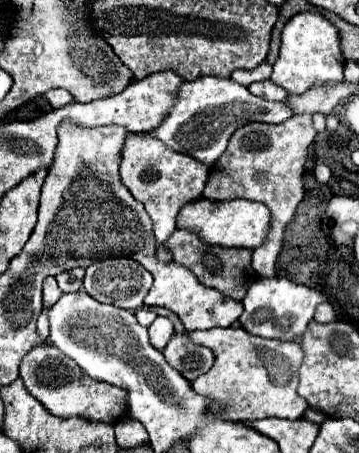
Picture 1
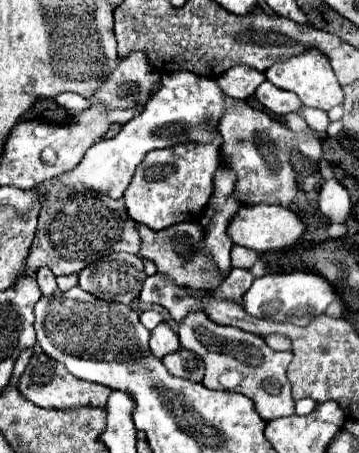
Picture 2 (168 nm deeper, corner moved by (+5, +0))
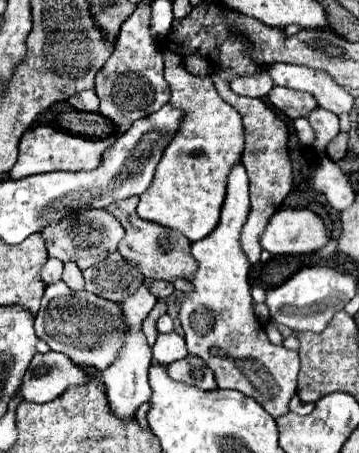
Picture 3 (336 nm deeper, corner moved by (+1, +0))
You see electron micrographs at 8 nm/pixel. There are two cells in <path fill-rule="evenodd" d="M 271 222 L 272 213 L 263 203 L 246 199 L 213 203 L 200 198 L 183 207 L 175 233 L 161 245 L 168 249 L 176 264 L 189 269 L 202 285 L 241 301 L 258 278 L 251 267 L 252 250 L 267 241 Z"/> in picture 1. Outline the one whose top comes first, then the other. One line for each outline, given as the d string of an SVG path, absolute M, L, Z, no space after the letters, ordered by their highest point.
M200 198L185 205L177 217L177 228L196 233L211 245L257 249L267 241L272 222L272 213L266 205L246 199L212 202Z
M176 228L175 233L172 233L161 245L168 249L171 259L176 264L189 269L202 285L220 291L236 301L241 301L248 287L258 278L251 267L252 250L211 245L196 233L183 228Z

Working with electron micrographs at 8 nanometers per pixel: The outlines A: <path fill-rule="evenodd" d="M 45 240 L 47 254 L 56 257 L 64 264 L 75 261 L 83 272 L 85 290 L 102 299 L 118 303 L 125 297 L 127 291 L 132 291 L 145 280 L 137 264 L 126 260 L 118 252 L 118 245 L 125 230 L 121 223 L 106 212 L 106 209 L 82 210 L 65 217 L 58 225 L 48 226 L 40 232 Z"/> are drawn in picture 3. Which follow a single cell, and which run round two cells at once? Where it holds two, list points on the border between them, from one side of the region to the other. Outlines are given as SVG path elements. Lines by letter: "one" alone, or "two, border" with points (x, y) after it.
A: two, border (117, 251), (114, 250), (103, 260), (98, 260), (82, 270)

